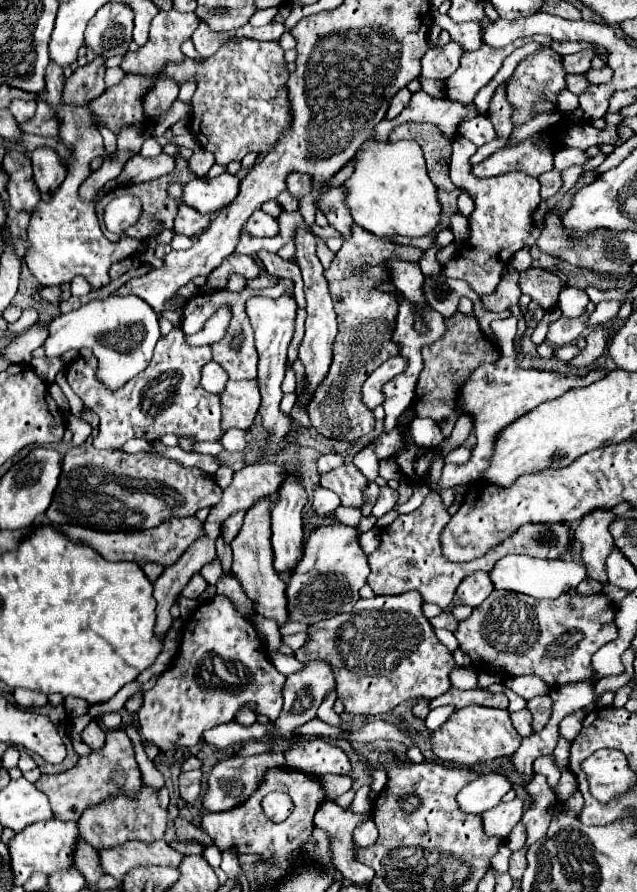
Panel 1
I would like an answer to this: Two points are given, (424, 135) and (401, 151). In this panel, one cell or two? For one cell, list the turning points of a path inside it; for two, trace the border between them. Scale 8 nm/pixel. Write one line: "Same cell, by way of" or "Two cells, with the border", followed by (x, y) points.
Two cells, with the border (390, 141), (396, 143), (408, 139), (420, 145), (430, 180), (436, 185), (438, 190)

